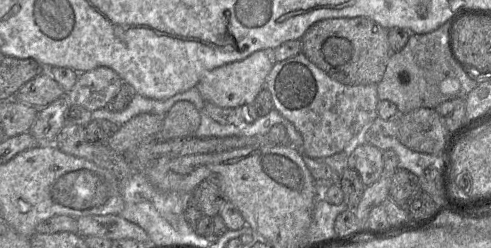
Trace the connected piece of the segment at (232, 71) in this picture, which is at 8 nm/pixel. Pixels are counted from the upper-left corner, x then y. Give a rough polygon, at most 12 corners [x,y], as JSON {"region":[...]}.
{"region":[[273,50],[205,73],[195,85],[223,108],[251,104],[275,63]]}

